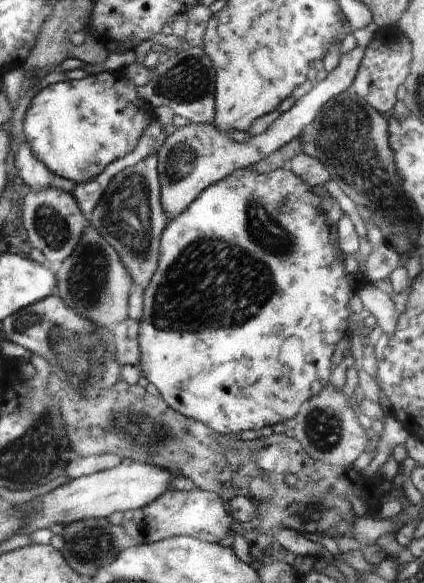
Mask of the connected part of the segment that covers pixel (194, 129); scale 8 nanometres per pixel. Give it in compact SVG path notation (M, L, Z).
M355 47L343 53L335 70L332 70L323 81L314 85L308 94L296 100L293 107L282 113L271 129L266 133L251 136L247 142L236 142L227 134L218 131L214 123L190 123L179 127L173 134L167 135L156 155L158 156L160 199L168 220L179 216L208 186L228 177L234 170L252 168L256 162L263 160L308 130L323 104L352 86L364 50Z

